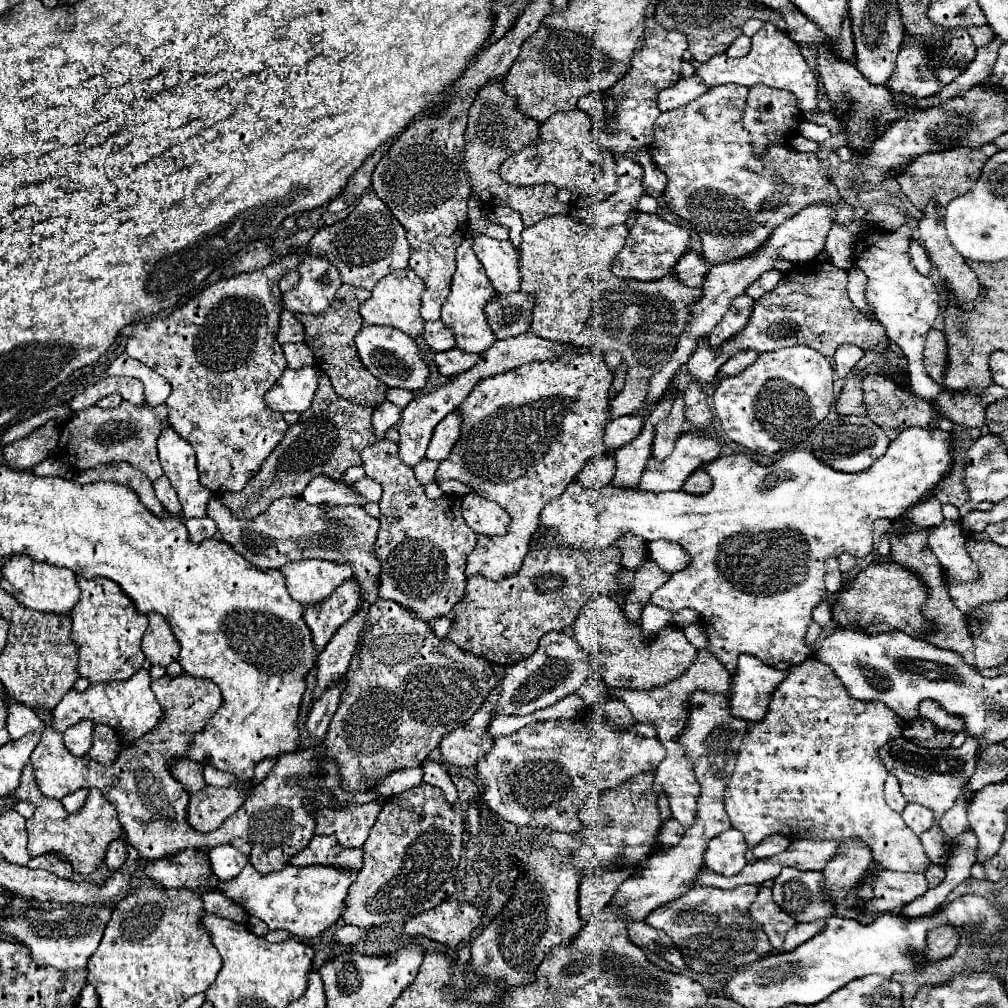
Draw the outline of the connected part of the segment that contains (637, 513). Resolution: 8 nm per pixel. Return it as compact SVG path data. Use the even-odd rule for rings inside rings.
M910 427L890 443L884 457L860 473L834 471L808 449L796 449L784 453L770 465L762 465L750 455L740 453L718 457L704 467L714 483L706 495L690 495L684 491L656 495L640 493L638 489L610 489L610 485L596 491L574 481L560 497L544 505L540 525L546 525L548 529L542 543L562 543L578 549L606 549L626 531L632 531L646 541L676 541L688 549L690 567L674 573L668 583L652 593L650 603L672 613L684 607L700 611L710 631L710 651L730 675L734 675L738 655L742 653L754 655L762 663L786 661L794 665L806 661L814 653L814 645L808 645L804 637L812 623L812 609L826 597L826 559L840 557L842 553L866 557L872 551L872 523L880 517L894 521L916 505L928 491L936 489L936 485L952 473L956 463L954 453L958 449L956 435L950 431Z

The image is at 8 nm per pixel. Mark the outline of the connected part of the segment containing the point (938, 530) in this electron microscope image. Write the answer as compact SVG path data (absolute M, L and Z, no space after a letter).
M942 521L928 531L928 547L956 581L976 581L978 569L966 553L966 533L960 521Z

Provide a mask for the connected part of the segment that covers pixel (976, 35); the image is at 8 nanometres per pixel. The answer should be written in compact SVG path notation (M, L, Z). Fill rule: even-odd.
M970 27L968 33L970 33L970 37L972 37L972 41L974 41L976 47L980 47L980 45L984 45L986 41L992 41L992 37L996 37L996 35L990 31L990 27Z

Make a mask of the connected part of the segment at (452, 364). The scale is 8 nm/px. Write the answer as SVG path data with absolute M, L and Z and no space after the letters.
M454 347L454 349L450 349L450 351L436 353L434 361L436 361L436 365L438 365L440 375L452 377L452 375L460 375L460 373L468 371L472 365L476 365L478 355L468 353L468 351L462 351L462 349Z

